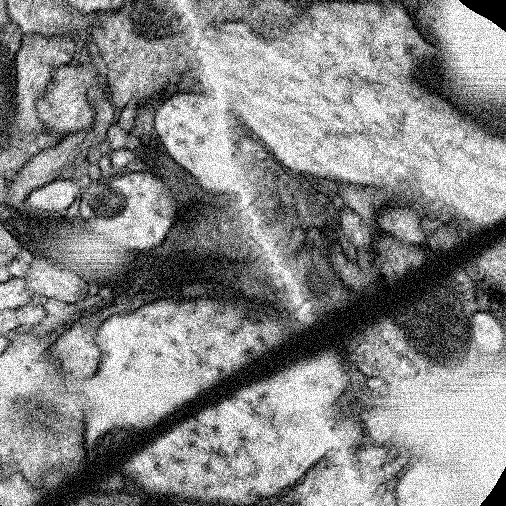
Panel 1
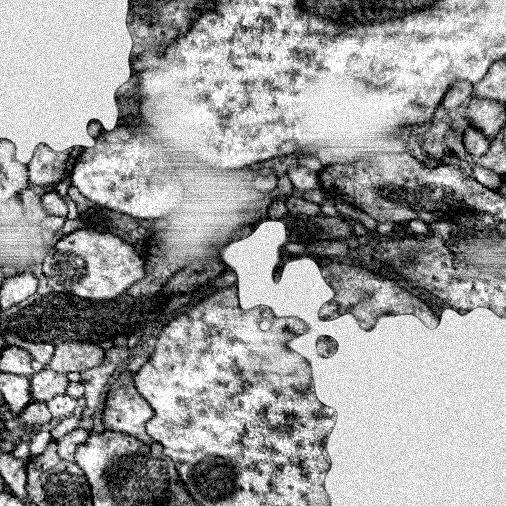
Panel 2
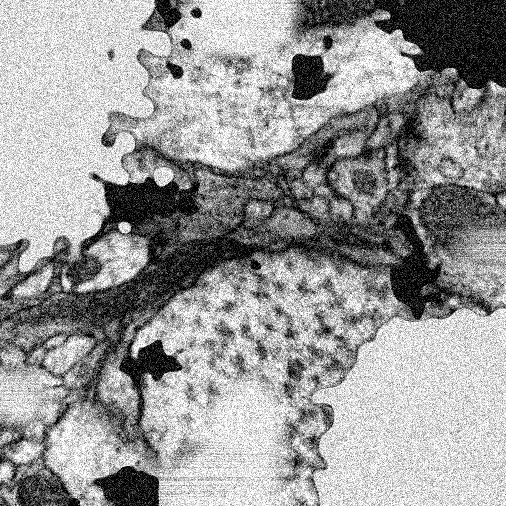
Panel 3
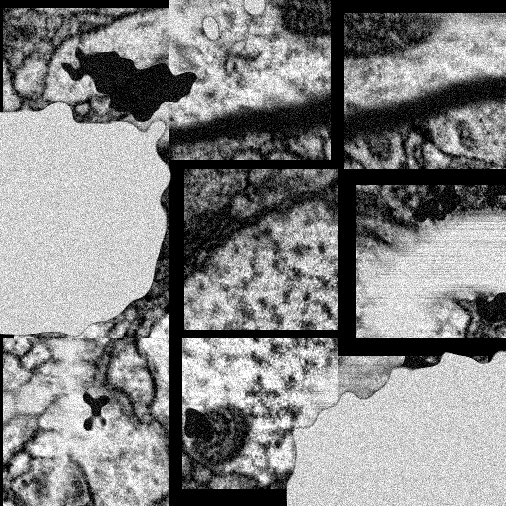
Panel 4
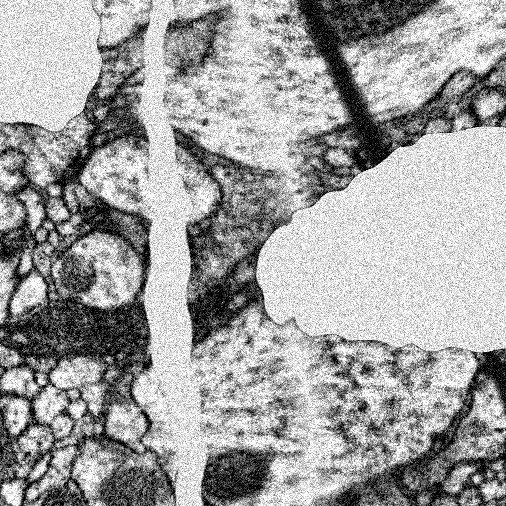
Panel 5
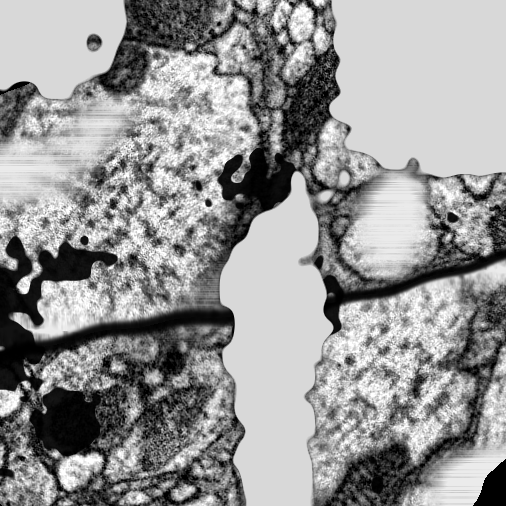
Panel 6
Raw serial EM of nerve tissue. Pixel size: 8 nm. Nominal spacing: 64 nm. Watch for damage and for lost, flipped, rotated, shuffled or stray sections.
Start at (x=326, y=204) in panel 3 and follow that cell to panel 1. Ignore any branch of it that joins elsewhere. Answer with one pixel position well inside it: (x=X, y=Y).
(x=351, y=274)

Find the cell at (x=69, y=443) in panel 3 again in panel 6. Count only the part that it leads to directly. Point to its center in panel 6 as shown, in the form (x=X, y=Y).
(x=177, y=1)

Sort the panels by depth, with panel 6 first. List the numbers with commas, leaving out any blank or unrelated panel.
6, 2, 5, 1, 4, 3

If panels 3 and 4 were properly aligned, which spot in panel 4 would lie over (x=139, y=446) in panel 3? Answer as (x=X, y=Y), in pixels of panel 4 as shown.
(x=154, y=425)

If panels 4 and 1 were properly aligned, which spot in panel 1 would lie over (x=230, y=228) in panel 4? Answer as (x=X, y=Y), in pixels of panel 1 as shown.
(x=229, y=288)

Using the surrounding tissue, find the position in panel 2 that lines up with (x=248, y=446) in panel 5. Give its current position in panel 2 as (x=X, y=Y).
(x=223, y=448)

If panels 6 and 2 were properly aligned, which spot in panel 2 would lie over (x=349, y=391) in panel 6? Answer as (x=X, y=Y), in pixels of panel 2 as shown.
(x=300, y=84)

